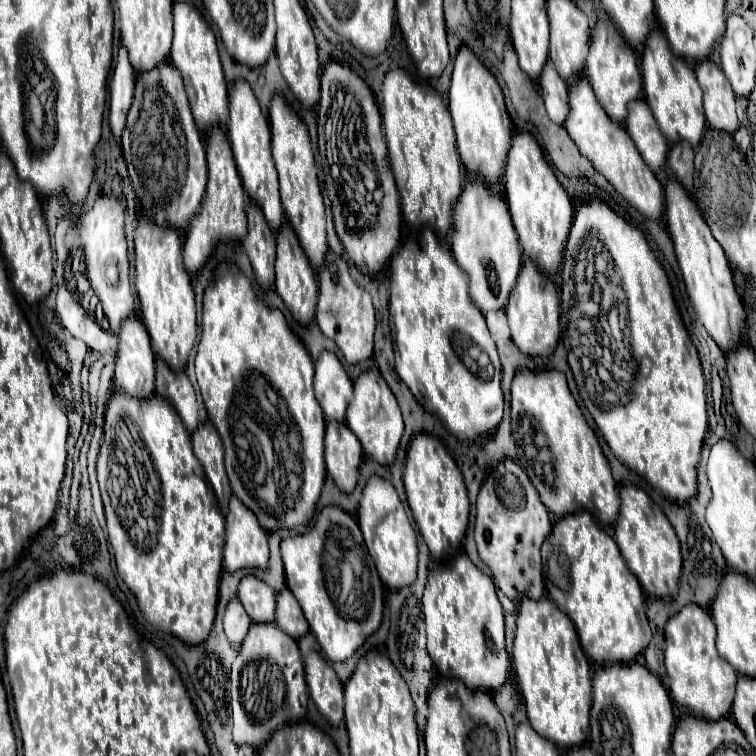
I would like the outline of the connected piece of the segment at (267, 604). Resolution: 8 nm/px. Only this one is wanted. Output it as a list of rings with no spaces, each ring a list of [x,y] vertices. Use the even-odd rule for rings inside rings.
[[[255,575],[241,579],[237,597],[253,621],[269,623],[275,619],[275,591]]]

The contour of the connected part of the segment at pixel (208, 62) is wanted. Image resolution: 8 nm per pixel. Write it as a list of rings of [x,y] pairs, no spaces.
[[[175,3],[173,9],[173,47],[171,47],[171,63],[181,71],[185,89],[189,95],[191,111],[195,117],[195,123],[201,131],[209,131],[213,125],[225,127],[227,125],[227,83],[221,69],[219,53],[217,53],[217,39],[211,31],[209,23],[203,19],[203,15],[197,11],[191,3]]]

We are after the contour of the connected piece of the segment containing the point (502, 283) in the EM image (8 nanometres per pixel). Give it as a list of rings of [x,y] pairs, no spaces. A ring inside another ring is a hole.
[[[469,179],[453,207],[453,225],[455,225],[455,235],[451,239],[451,253],[455,255],[457,265],[471,279],[469,289],[473,303],[481,309],[481,313],[503,309],[507,305],[511,289],[517,283],[517,275],[521,269],[519,237],[513,227],[505,197],[493,191],[487,183],[479,181],[479,185],[473,185],[473,181]],[[487,263],[493,265],[497,273],[497,291],[493,291],[487,281]]]

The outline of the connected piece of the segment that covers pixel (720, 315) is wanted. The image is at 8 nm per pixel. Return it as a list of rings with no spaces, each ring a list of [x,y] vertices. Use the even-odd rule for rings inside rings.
[[[671,177],[665,181],[663,187],[665,187],[667,231],[675,245],[679,269],[683,273],[683,281],[685,281],[689,299],[693,303],[699,319],[703,321],[705,329],[715,339],[715,343],[723,351],[729,351],[729,349],[737,347],[741,341],[743,327],[745,327],[745,311],[743,311],[739,295],[735,291],[735,283],[733,283],[733,275],[731,275],[731,267],[725,257],[725,251],[715,241],[699,207],[687,195],[687,191],[681,187],[681,183],[675,177]]]

